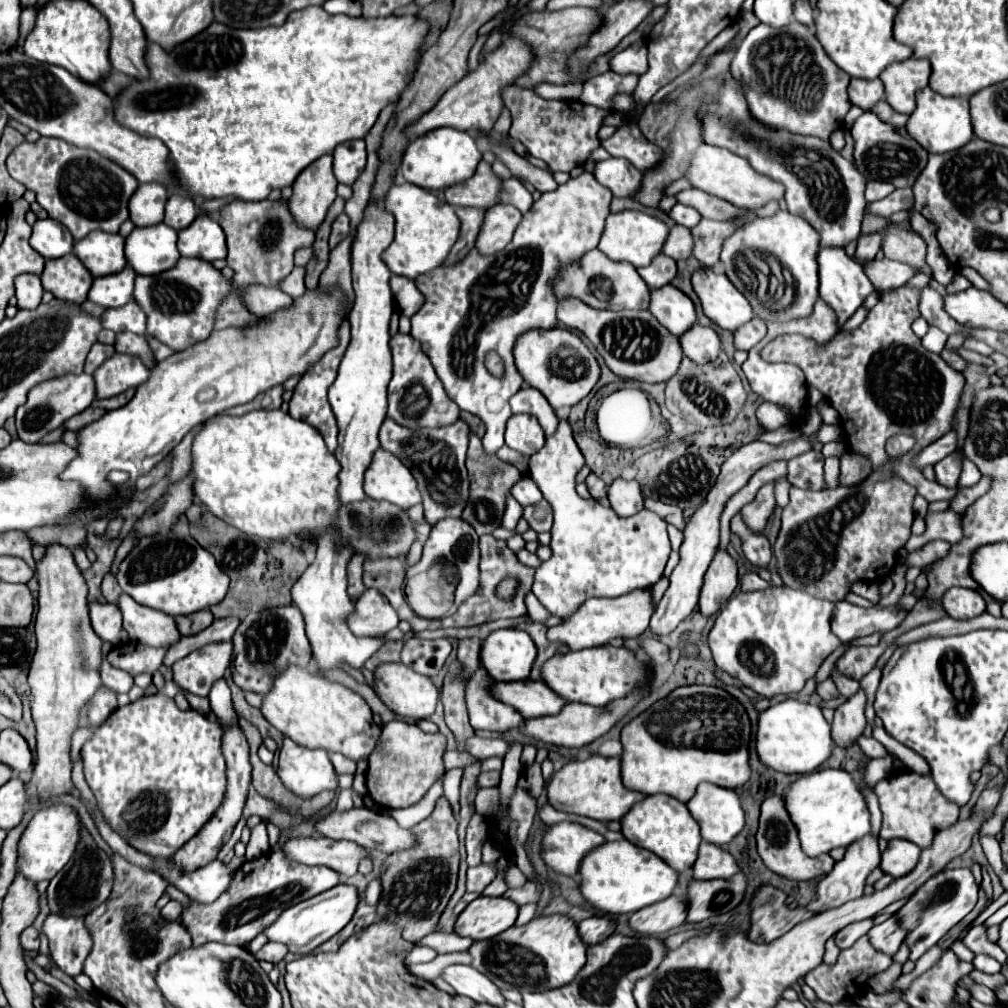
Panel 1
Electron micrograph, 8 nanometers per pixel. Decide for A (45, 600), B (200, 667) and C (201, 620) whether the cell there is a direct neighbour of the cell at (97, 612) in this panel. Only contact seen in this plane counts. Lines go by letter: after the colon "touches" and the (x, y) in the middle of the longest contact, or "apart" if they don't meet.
A: touches (91, 624)
B: apart
C: apart

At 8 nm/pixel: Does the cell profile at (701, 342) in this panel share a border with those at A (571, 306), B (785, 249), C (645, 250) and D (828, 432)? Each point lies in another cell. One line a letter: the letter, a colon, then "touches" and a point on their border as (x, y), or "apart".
A: touches (681, 346)
B: apart
C: apart
D: apart

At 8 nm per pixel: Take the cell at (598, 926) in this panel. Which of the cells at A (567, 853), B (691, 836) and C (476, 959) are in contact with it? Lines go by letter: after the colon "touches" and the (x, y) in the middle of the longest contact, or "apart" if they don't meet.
A: apart
B: apart
C: touches (580, 935)

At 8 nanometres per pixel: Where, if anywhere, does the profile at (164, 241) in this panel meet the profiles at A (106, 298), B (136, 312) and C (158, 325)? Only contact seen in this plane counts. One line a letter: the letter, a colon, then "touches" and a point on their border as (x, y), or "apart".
A: touches (132, 268)
B: apart
C: touches (161, 272)

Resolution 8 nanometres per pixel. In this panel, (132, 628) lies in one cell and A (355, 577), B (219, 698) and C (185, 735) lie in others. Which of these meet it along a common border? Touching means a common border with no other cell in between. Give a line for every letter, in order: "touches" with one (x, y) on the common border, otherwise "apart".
A: apart
B: apart
C: apart

